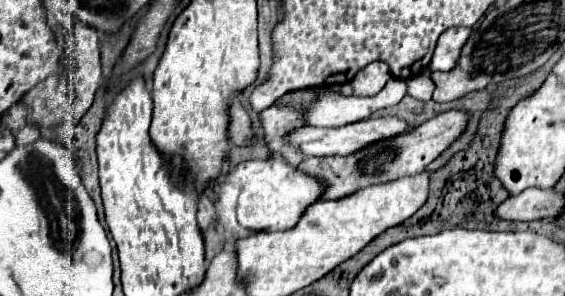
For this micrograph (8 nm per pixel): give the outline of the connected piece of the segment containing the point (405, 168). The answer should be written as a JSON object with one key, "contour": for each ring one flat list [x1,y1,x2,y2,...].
{"contour":[[466,109,444,111,434,119,422,123,420,127,410,129,404,135,380,141,372,145,372,149,362,149,348,157,304,157,298,169,308,171,310,175,328,183,328,189,322,199,342,199,368,185,378,185,406,175,422,173,436,157,440,157,440,153,444,153,466,131,468,119,470,119,470,113]]}

